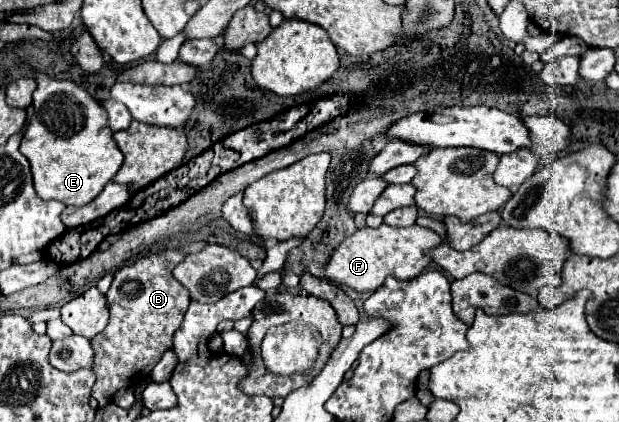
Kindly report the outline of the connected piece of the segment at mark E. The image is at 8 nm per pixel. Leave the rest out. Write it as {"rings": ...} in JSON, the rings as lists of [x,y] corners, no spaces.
{"rings":[[[43,73],[37,75],[33,115],[19,149],[31,163],[37,195],[75,207],[91,203],[123,165],[123,153],[113,141],[105,109],[101,109],[99,101],[73,81],[57,81]]]}

